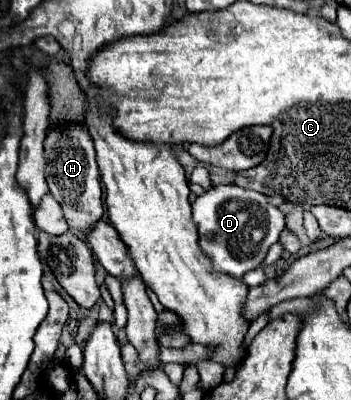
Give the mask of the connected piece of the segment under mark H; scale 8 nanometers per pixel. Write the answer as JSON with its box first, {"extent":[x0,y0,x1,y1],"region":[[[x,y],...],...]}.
{"extent":[44,124,102,242],"region":[[[80,124],[68,128],[48,130],[44,140],[46,148],[46,182],[50,186],[50,194],[62,206],[64,218],[72,232],[86,242],[90,228],[102,218],[102,186],[100,186],[100,170],[96,164],[96,150],[88,130]]]}

